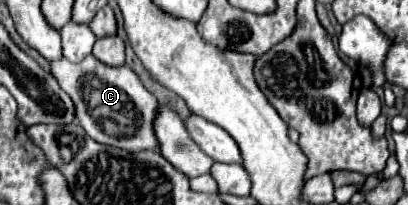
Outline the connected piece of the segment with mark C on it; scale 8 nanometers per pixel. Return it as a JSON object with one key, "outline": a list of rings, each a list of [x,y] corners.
{"outline":[[[88,54],[82,62],[70,62],[66,58],[54,60],[54,62],[50,62],[50,72],[54,74],[54,78],[62,86],[62,90],[68,92],[70,98],[74,100],[76,114],[78,114],[78,124],[86,130],[86,134],[90,134],[90,138],[94,138],[100,144],[116,146],[116,148],[130,150],[130,152],[156,150],[158,144],[156,144],[156,138],[154,138],[152,120],[154,120],[154,114],[156,114],[158,102],[144,88],[138,74],[130,66],[126,66],[126,64],[124,66],[108,66],[104,62],[98,62],[98,58],[94,58],[92,54]]]}

